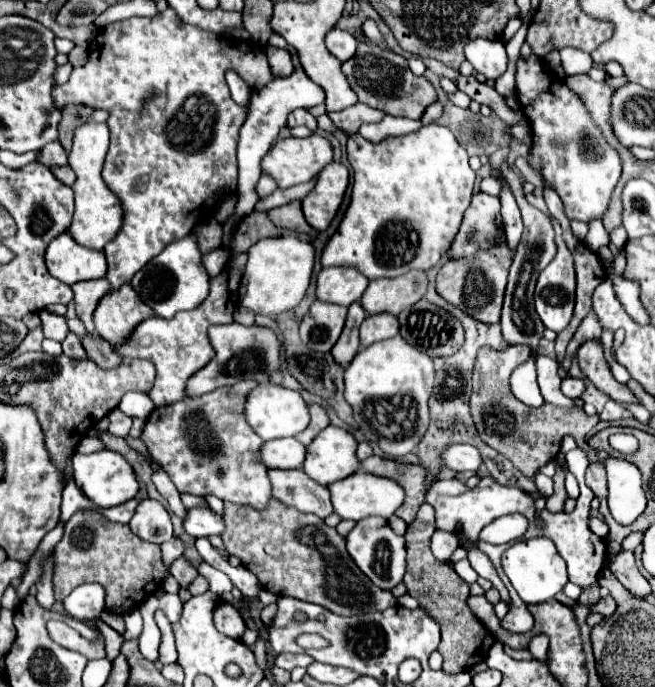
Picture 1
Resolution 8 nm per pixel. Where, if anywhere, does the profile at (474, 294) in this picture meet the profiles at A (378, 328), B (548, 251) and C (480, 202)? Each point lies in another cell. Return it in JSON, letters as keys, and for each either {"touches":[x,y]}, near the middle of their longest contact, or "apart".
{"A":"apart","B":{"touches":[505,287]},"C":{"touches":[479,250]}}

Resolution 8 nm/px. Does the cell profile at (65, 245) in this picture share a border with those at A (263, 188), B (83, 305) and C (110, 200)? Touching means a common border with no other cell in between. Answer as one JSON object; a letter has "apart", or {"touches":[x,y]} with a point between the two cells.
{"A":"apart","B":{"touches":[87,279]},"C":{"touches":[82,244]}}

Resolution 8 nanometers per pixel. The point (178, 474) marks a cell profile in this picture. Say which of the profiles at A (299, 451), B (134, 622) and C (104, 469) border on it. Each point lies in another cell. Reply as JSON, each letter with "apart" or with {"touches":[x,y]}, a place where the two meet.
{"A":{"touches":[261,457]},"B":"apart","C":"apart"}

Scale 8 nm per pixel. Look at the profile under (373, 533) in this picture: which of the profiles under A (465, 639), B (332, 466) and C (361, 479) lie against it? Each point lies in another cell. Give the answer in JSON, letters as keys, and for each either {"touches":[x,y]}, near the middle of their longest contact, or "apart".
{"A":{"touches":[406,557]},"B":"apart","C":{"touches":[373,515]}}

